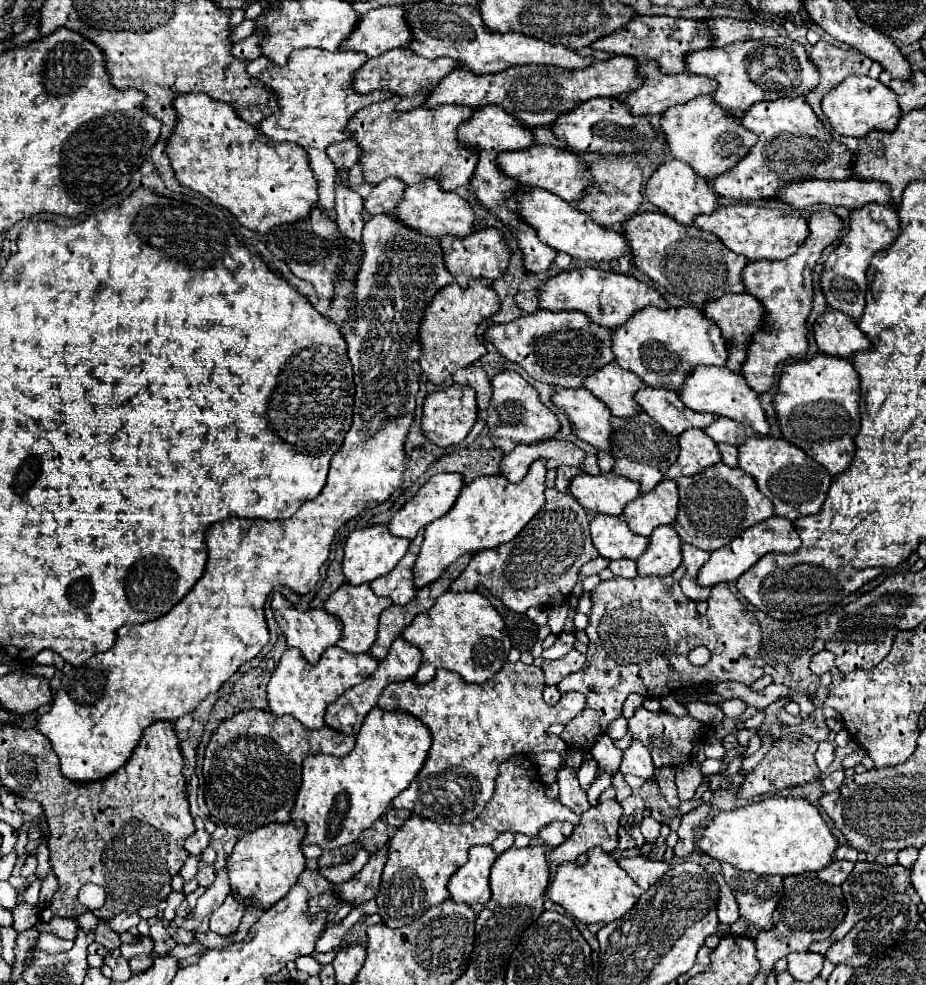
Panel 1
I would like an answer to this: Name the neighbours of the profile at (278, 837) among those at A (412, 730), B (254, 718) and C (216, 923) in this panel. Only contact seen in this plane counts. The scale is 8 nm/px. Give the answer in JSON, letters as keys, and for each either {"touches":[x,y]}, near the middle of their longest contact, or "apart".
{"A":{"touches":[305,828]},"B":{"touches":[268,824]},"C":{"touches":[237,897]}}

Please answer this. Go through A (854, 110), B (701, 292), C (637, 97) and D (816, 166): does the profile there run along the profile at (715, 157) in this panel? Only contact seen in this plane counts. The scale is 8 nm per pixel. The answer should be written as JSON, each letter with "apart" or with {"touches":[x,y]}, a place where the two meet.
{"A":"apart","B":"apart","C":{"touches":[687,101]},"D":{"touches":[745,155]}}

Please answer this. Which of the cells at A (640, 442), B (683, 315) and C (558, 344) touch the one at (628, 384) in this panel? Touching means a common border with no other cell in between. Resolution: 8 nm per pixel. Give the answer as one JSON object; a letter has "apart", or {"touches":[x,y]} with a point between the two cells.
{"A":{"touches":[626,417]},"B":{"touches":[630,371]},"C":{"touches":[595,372]}}

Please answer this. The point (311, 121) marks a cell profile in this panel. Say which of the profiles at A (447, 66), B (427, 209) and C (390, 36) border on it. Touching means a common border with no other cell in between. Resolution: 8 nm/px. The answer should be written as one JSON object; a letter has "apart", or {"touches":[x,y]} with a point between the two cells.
{"A":{"touches":[372,90]},"B":"apart","C":{"touches":[356,51]}}

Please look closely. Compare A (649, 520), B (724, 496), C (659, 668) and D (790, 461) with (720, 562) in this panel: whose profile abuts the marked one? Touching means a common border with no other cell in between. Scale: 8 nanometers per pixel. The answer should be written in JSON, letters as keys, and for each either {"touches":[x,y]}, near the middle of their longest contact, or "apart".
{"A":"apart","B":{"touches":[741,533]},"C":{"touches":[720,582]},"D":{"touches":[784,516]}}

